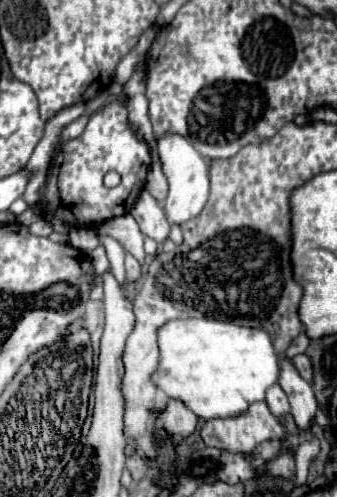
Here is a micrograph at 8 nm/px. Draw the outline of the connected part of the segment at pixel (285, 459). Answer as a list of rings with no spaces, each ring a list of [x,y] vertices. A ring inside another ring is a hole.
[[[283,454],[283,456],[277,456],[277,460],[271,460],[269,464],[265,464],[265,468],[273,476],[291,478],[295,474],[295,458],[291,454]]]

